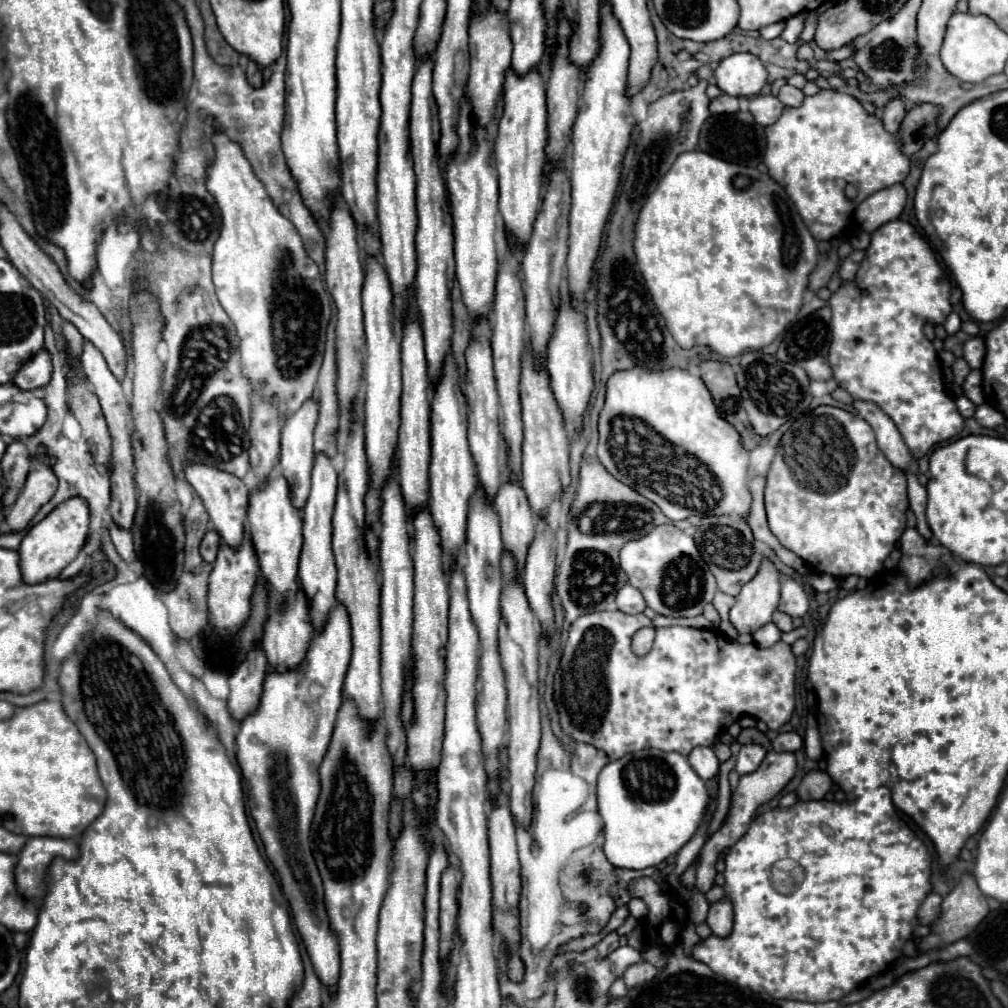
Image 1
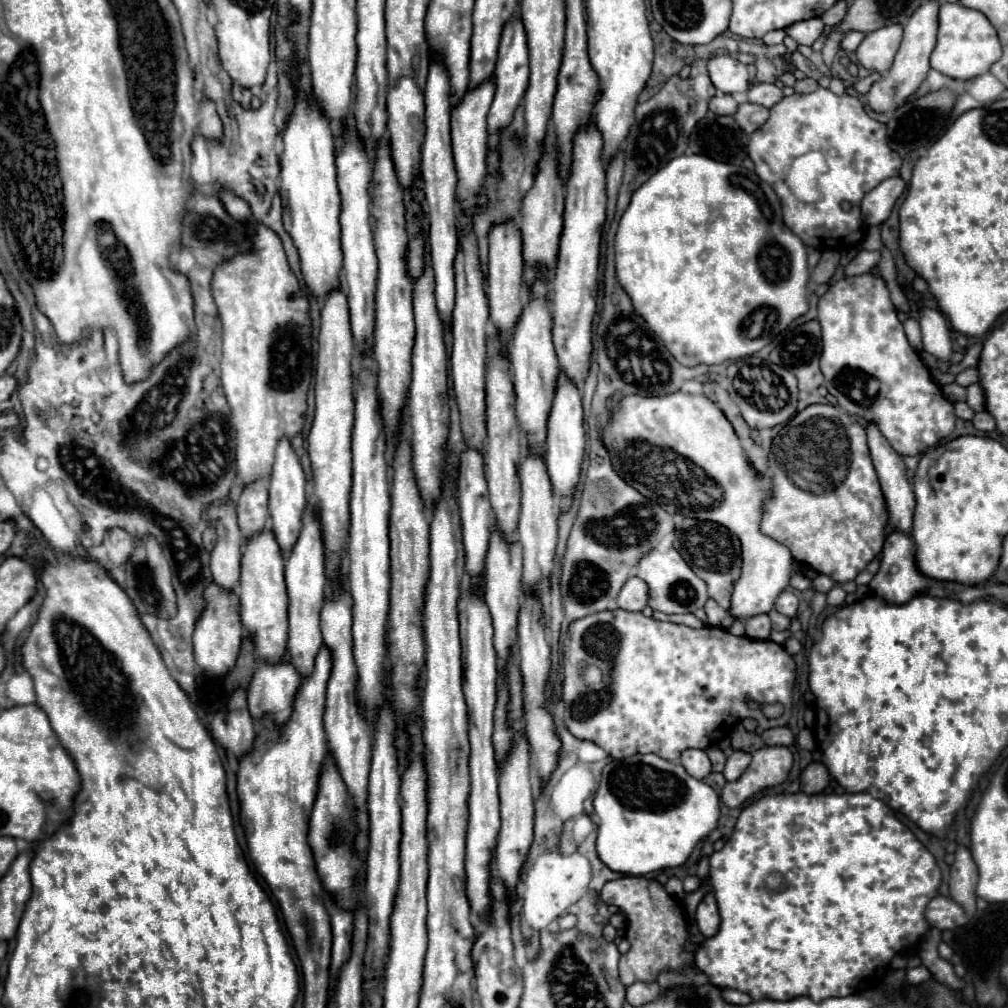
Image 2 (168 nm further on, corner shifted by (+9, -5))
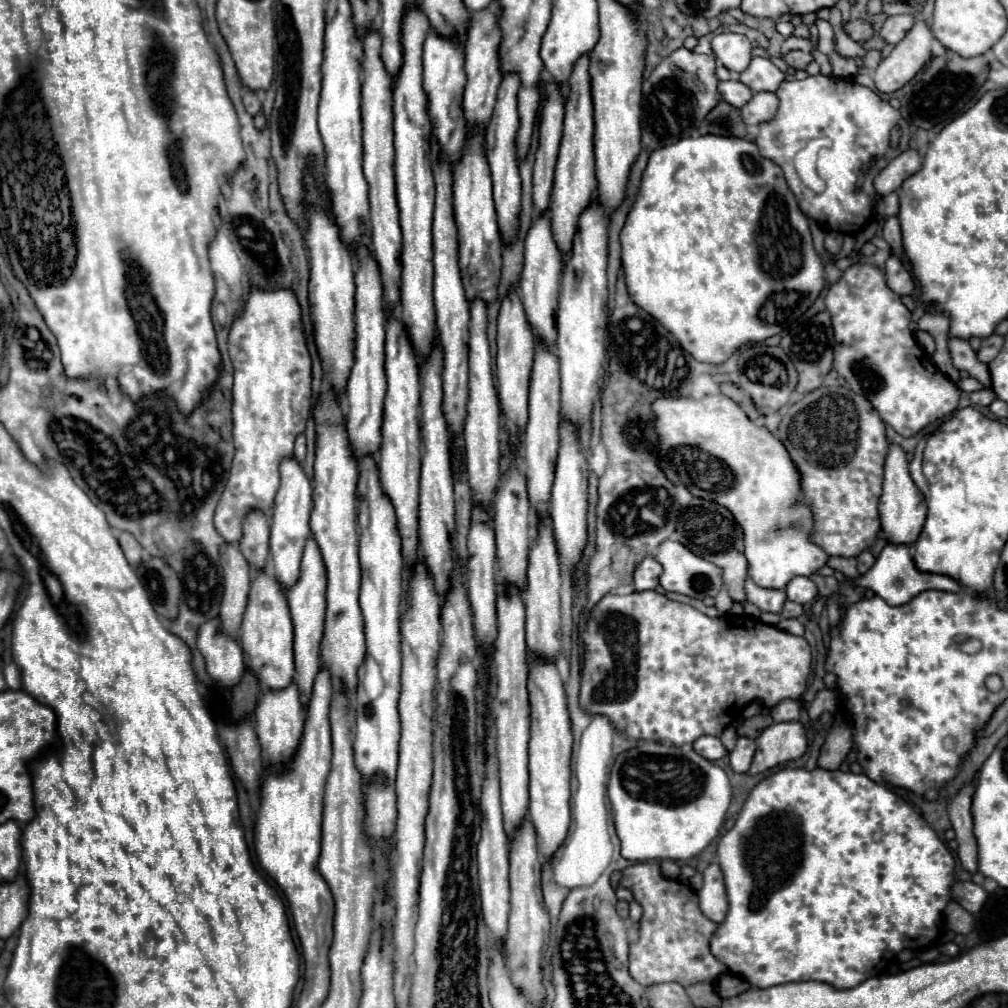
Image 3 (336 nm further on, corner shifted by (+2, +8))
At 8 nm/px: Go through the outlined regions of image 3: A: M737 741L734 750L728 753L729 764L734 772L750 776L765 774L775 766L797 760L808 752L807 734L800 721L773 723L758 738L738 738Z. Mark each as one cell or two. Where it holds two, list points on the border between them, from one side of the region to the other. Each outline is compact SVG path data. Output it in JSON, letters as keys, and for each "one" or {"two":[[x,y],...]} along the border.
{"A":{"two":[[755,739],[756,749],[747,772]]}}

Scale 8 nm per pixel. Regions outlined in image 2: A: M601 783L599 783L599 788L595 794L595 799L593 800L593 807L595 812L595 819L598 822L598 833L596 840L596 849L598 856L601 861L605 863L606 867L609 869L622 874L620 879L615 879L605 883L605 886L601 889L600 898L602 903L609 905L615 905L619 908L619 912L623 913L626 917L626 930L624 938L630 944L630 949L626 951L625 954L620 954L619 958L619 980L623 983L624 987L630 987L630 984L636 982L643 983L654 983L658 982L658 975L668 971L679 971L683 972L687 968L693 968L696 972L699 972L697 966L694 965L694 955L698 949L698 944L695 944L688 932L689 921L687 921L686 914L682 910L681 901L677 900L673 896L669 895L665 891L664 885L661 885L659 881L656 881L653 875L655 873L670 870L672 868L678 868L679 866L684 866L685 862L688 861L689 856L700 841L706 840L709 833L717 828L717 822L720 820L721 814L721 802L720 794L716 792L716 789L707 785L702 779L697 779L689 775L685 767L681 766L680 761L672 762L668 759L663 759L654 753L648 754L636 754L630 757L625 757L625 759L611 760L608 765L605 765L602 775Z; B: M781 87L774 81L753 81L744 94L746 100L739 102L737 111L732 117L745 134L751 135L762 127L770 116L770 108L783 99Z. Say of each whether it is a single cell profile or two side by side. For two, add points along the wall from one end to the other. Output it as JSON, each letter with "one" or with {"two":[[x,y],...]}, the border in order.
{"A":{"two":[[622,876],[637,875],[652,876]]},"B":{"two":[[746,99],[748,102],[769,108]]}}

